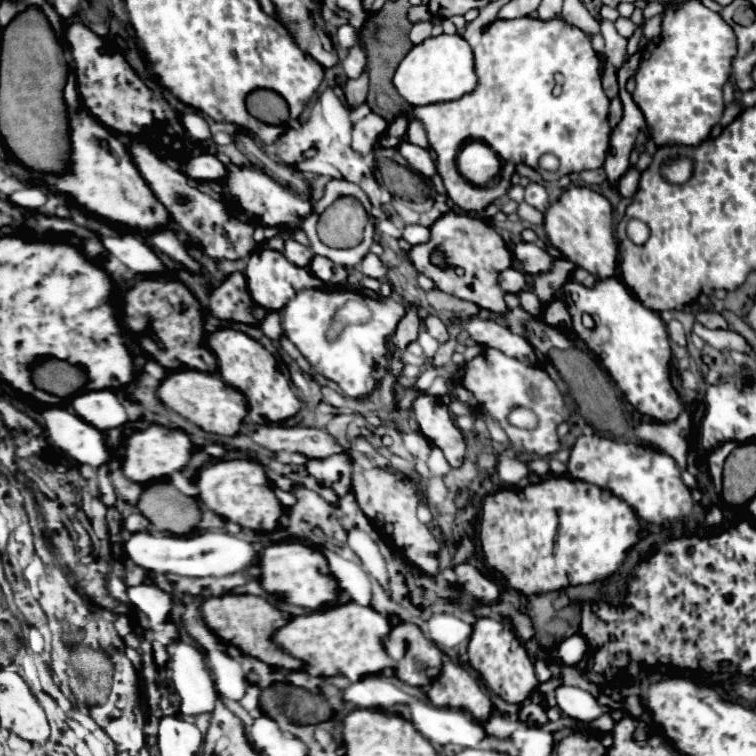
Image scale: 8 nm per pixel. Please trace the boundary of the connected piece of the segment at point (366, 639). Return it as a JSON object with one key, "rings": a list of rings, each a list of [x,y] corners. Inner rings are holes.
{"rings":[[[348,602],[322,612],[296,616],[286,626],[282,626],[274,638],[282,650],[302,660],[312,676],[346,676],[356,682],[362,676],[378,674],[396,666],[396,660],[392,660],[384,648],[388,632],[390,624],[386,616],[370,606]]]}

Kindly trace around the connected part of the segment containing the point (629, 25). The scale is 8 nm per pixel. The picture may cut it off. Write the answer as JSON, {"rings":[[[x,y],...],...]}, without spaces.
{"rings":[[[618,18],[616,20],[616,30],[618,30],[620,36],[630,38],[634,34],[634,30],[636,30],[636,24],[630,18]]]}

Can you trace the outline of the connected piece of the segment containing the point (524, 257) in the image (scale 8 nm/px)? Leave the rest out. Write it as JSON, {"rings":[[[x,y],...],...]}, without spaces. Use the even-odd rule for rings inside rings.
{"rings":[[[518,242],[512,246],[514,258],[522,264],[524,272],[536,276],[540,272],[546,272],[552,264],[552,256],[540,248],[538,244],[528,244],[528,242]]]}

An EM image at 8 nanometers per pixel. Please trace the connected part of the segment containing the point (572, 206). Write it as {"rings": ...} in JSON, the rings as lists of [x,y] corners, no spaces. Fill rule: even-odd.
{"rings":[[[570,186],[560,200],[550,204],[544,212],[544,230],[550,244],[576,266],[588,270],[592,276],[604,280],[614,276],[618,264],[618,244],[612,228],[612,206],[606,196],[588,186]]]}

